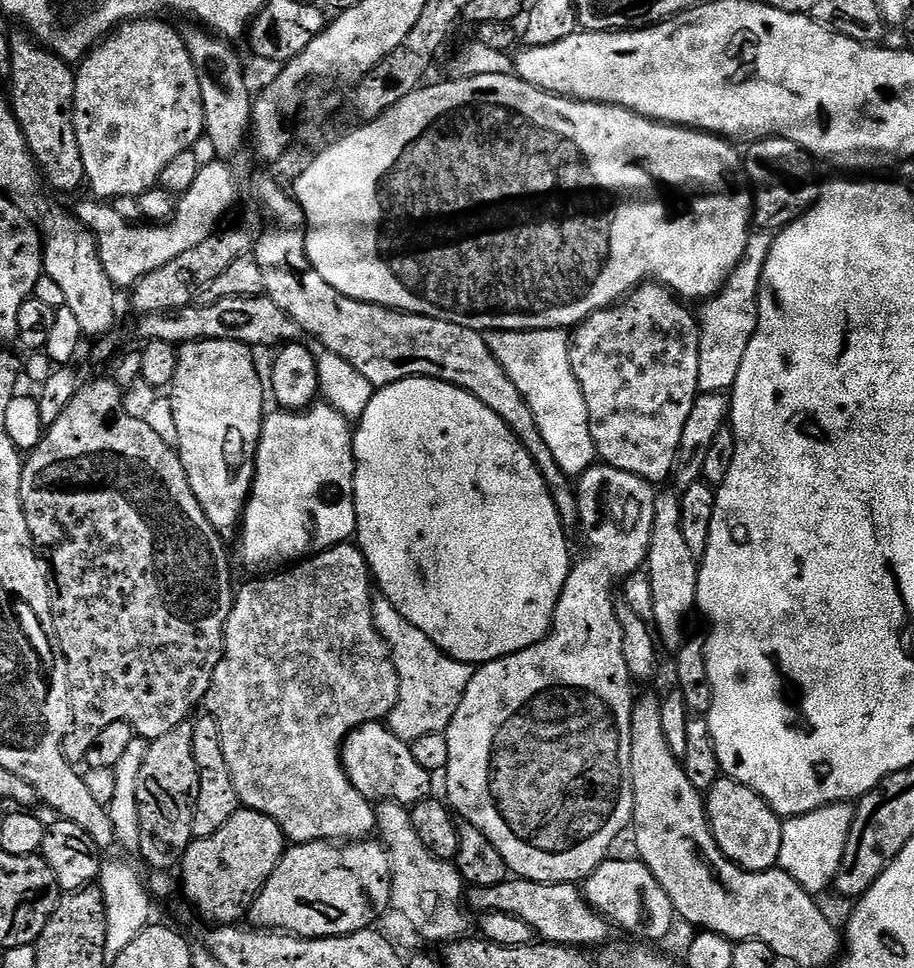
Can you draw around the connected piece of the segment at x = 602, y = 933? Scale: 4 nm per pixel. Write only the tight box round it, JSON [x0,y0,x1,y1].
[466,878,610,949]

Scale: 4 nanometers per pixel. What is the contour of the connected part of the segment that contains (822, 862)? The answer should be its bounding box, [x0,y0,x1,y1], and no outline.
[779,803,856,894]

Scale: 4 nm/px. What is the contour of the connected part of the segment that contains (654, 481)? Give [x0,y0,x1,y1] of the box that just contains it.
[568,282,700,486]

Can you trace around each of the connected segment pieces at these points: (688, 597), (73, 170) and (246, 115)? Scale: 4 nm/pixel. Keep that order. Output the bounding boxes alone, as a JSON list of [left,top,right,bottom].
[[646,491,698,650],[10,35,85,192],[183,26,254,158]]

